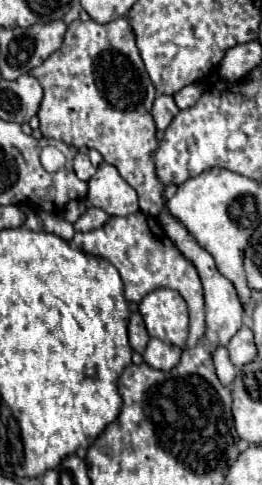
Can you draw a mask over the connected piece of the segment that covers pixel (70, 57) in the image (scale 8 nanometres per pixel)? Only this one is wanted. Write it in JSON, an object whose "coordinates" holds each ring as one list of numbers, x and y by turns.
{"coordinates":[[115,18,107,24,97,24,95,20,75,20,67,26,63,46,53,52,41,66,33,68,31,74,39,80,45,90,41,108,37,112,41,120,41,132,45,138,55,138,71,146,95,148,103,160,119,170,119,174,137,190,139,208,145,214,157,216,165,206,165,184,157,178,153,166,153,154,159,146,155,120,151,116,151,106,155,100,155,86,145,72,143,60,139,56,135,34,125,18]]}

